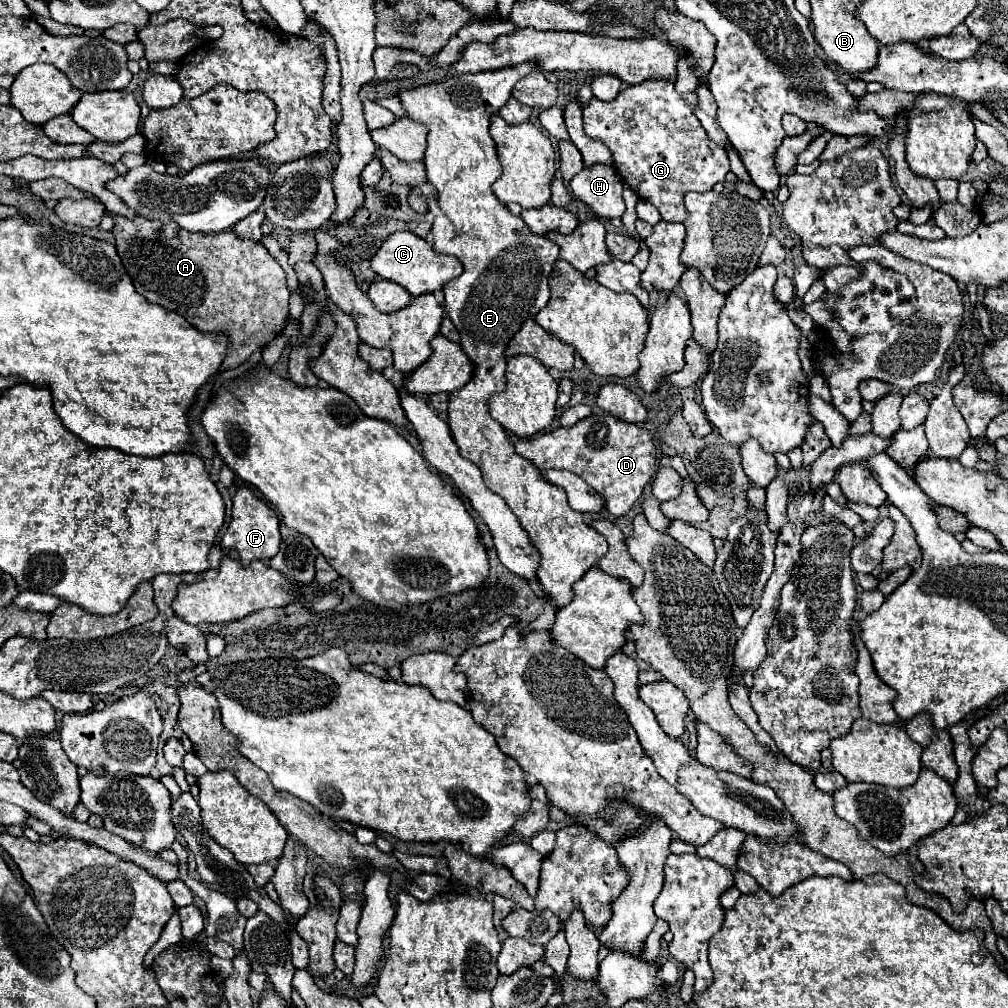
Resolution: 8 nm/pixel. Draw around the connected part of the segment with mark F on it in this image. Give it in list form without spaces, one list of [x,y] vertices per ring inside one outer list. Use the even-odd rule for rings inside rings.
[[[239,488],[233,496],[233,514],[231,524],[227,526],[221,546],[235,548],[241,556],[241,564],[249,566],[253,560],[269,560],[279,552],[281,534],[279,534],[279,518],[273,508],[269,508],[261,498],[257,498],[249,488]]]

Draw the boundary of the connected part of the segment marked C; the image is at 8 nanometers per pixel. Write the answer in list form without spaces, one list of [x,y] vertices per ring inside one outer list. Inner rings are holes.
[[[393,232],[391,236],[387,236],[387,240],[381,244],[377,254],[373,256],[371,268],[379,278],[401,284],[413,296],[441,290],[445,282],[457,278],[463,272],[461,262],[457,262],[451,256],[437,254],[431,248],[431,244],[427,244],[423,238],[415,236],[413,232]]]

